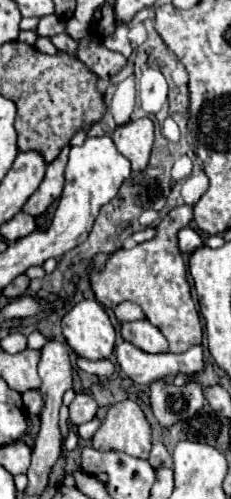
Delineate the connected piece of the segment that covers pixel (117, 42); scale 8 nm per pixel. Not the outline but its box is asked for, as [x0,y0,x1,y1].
[103,26,131,58]

